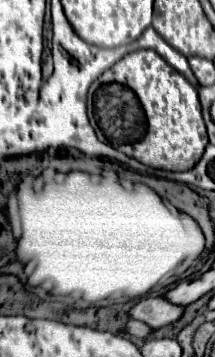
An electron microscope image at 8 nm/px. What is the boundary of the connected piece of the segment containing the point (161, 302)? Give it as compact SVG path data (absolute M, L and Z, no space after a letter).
M164 296L144 298L130 310L130 318L140 320L152 328L162 328L162 326L174 324L176 320L180 320L182 314L184 314L184 306L172 304Z

